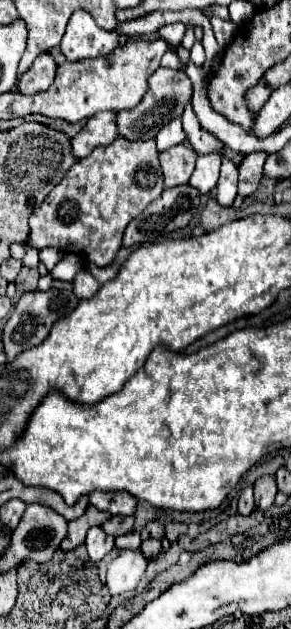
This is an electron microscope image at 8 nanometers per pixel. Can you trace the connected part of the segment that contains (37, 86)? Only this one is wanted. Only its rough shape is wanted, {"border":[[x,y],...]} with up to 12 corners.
{"border":[[40,55],[20,79],[18,91],[36,95],[54,83],[56,61]]}

